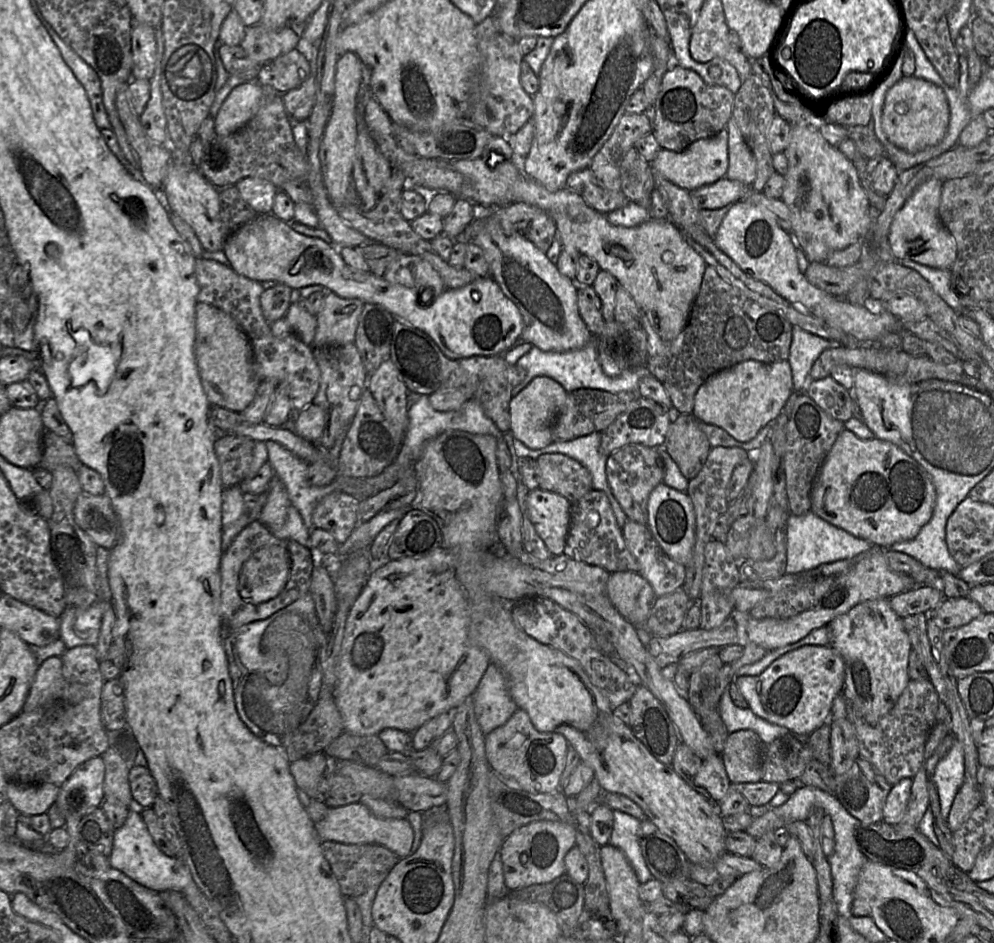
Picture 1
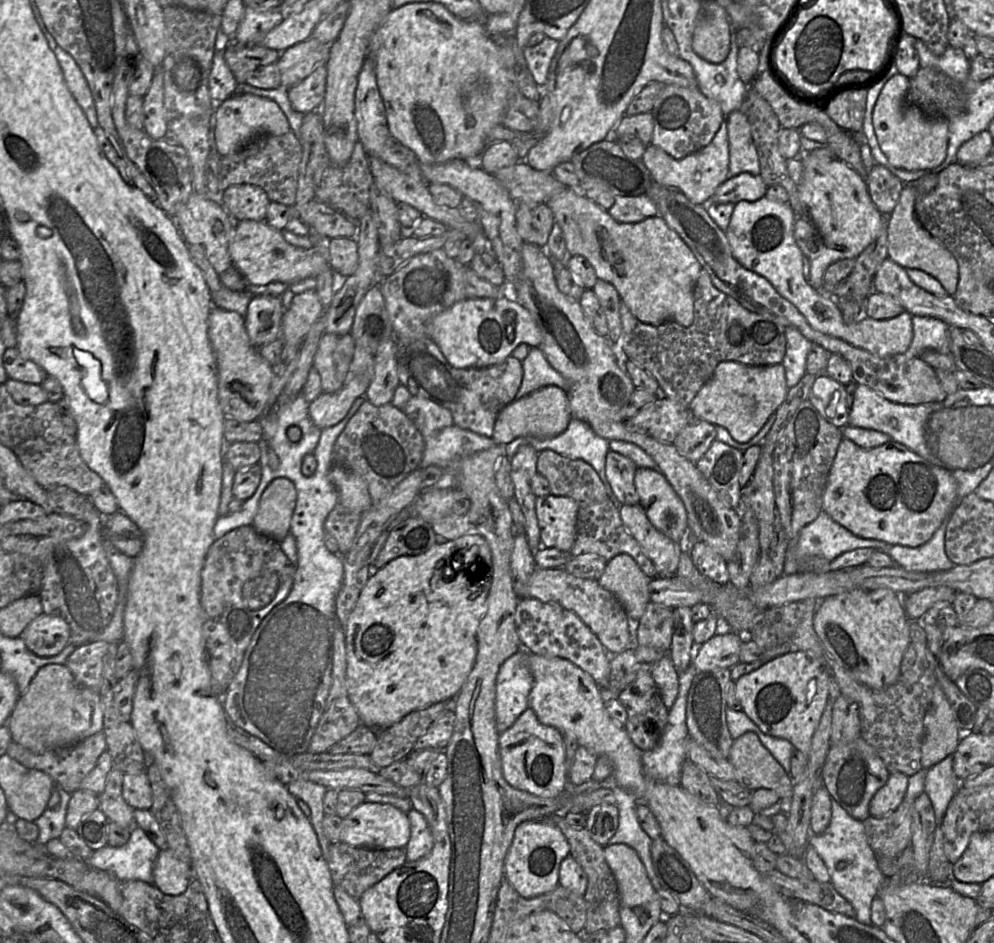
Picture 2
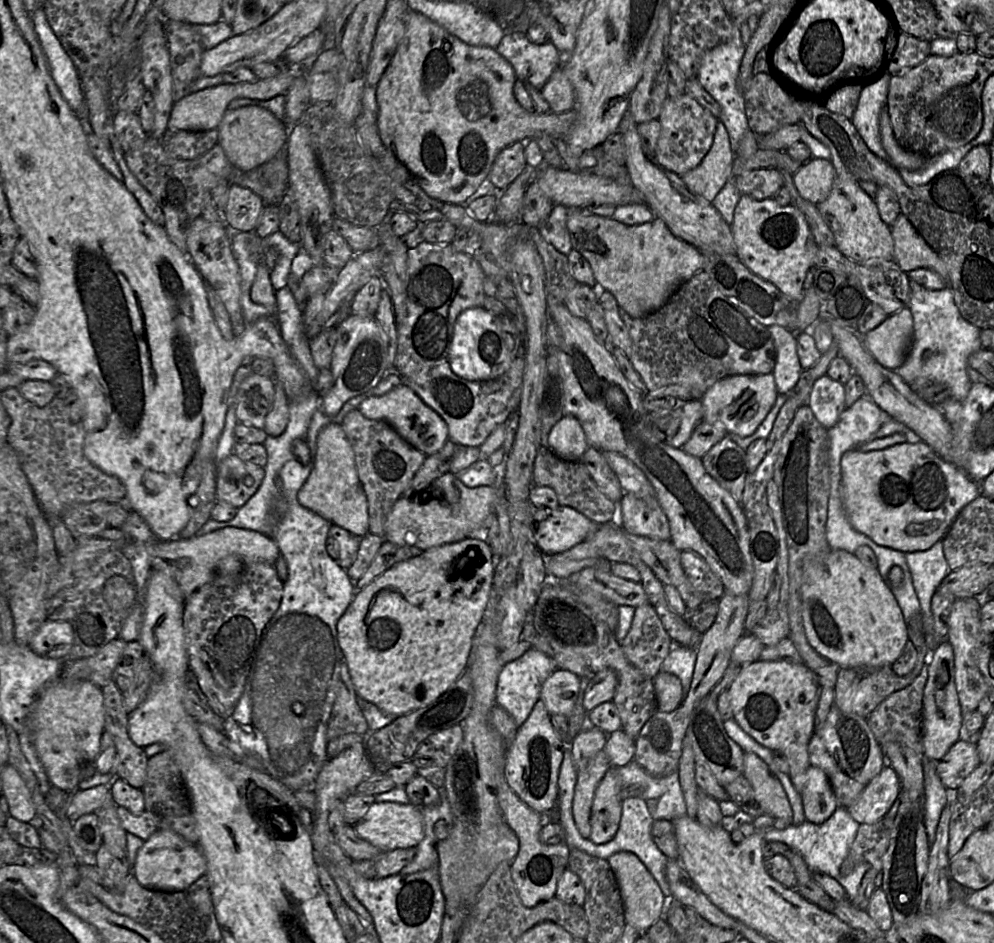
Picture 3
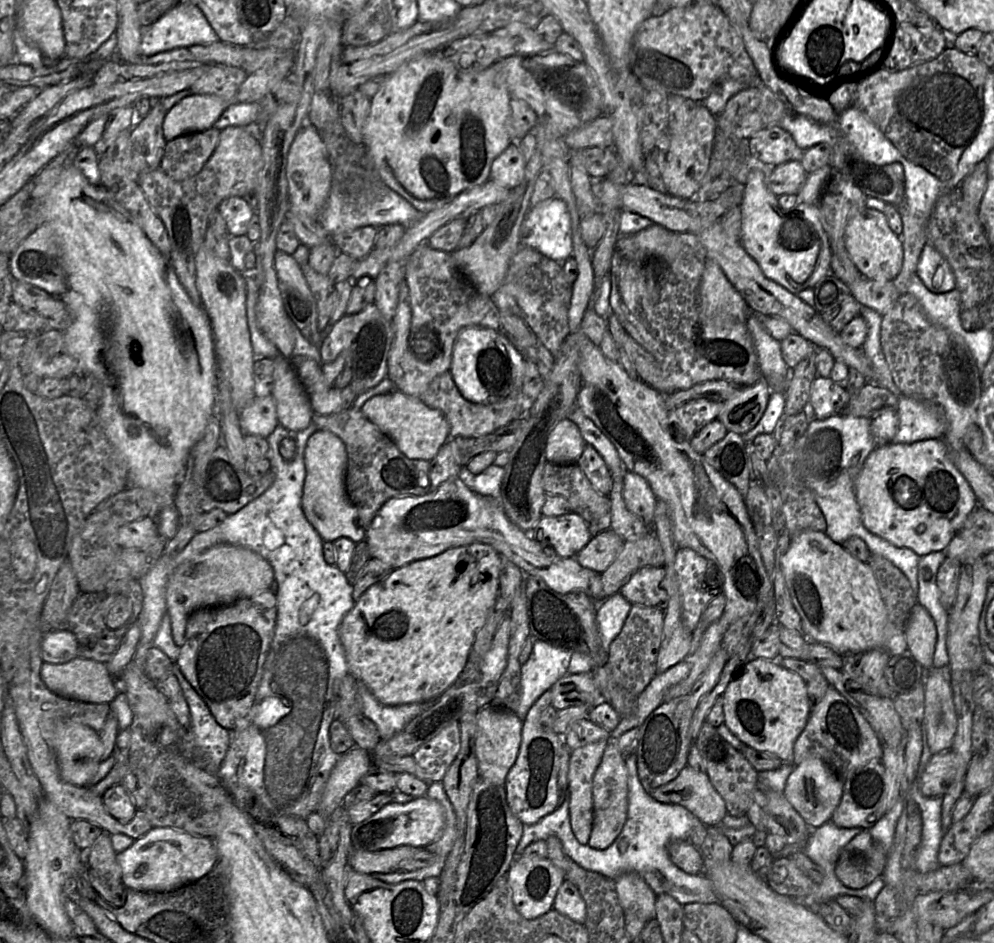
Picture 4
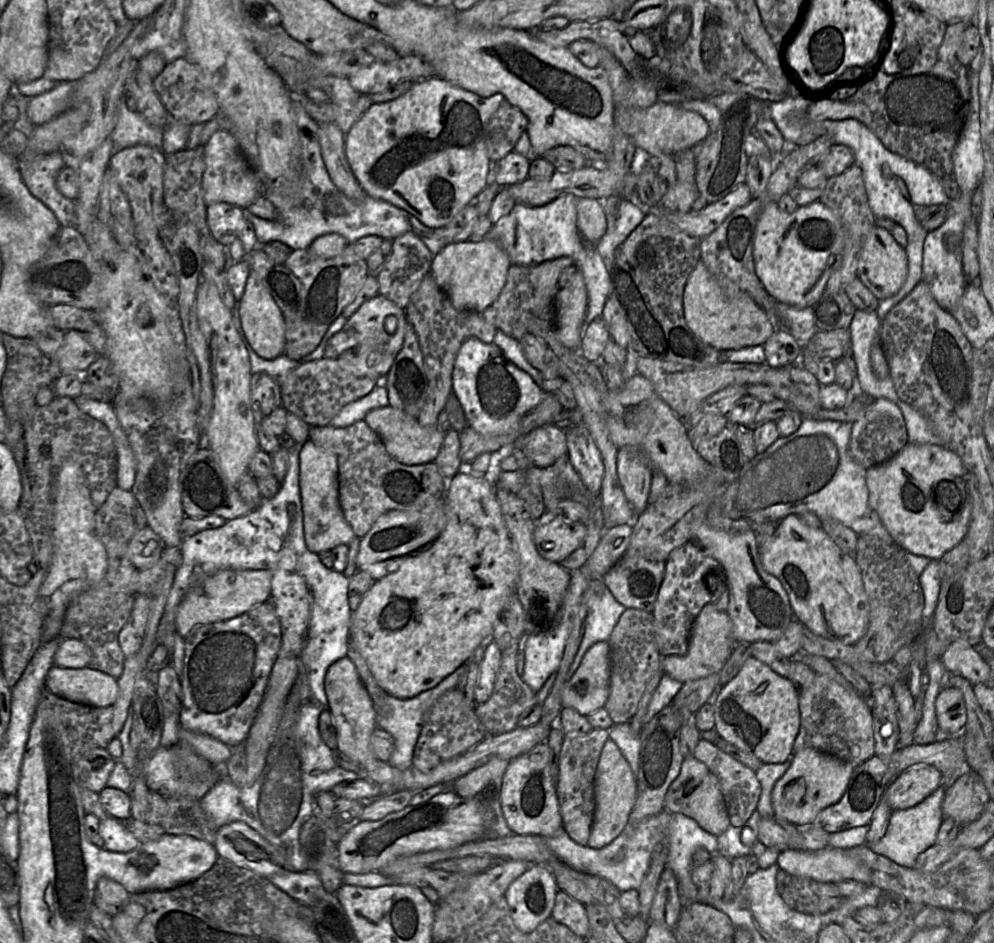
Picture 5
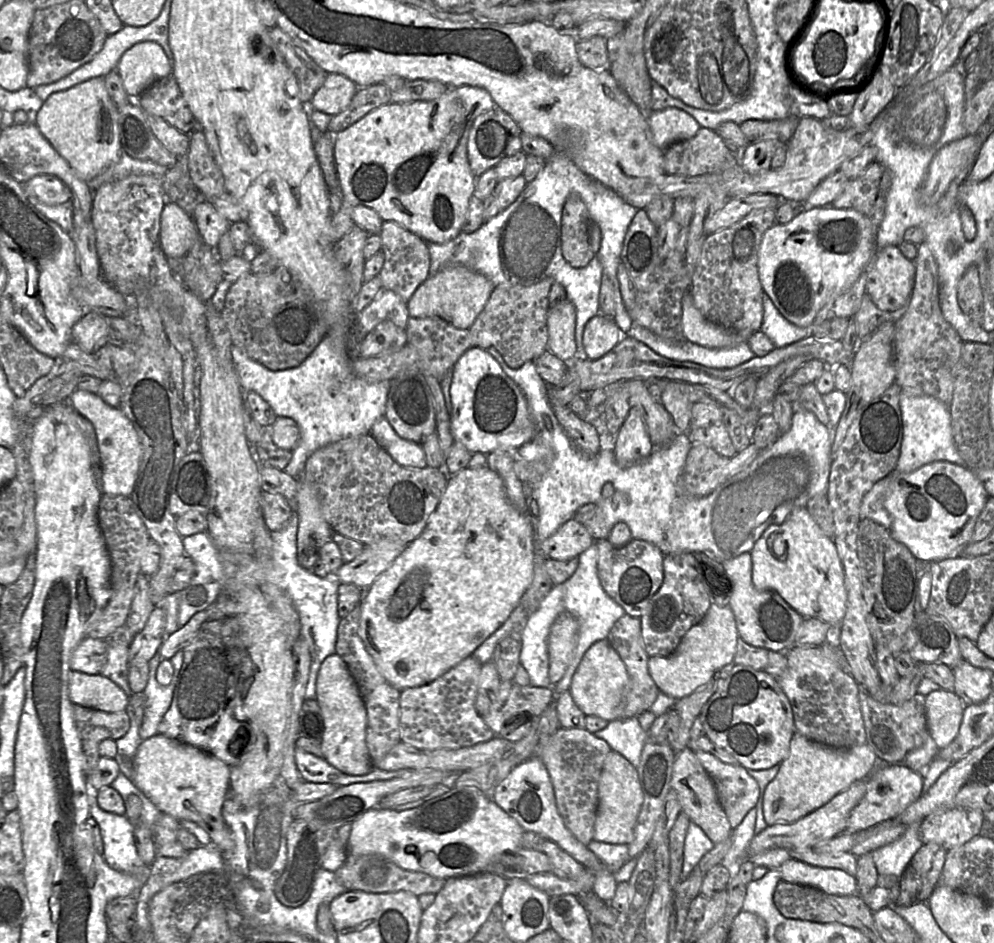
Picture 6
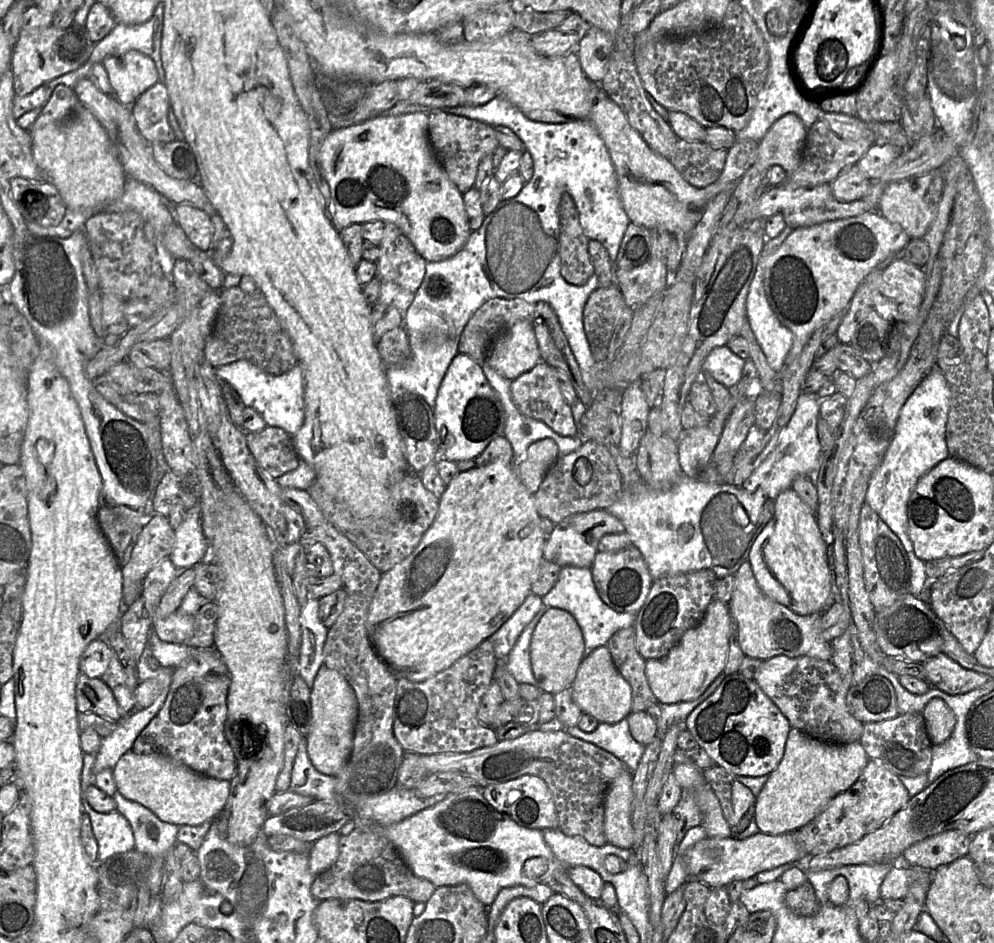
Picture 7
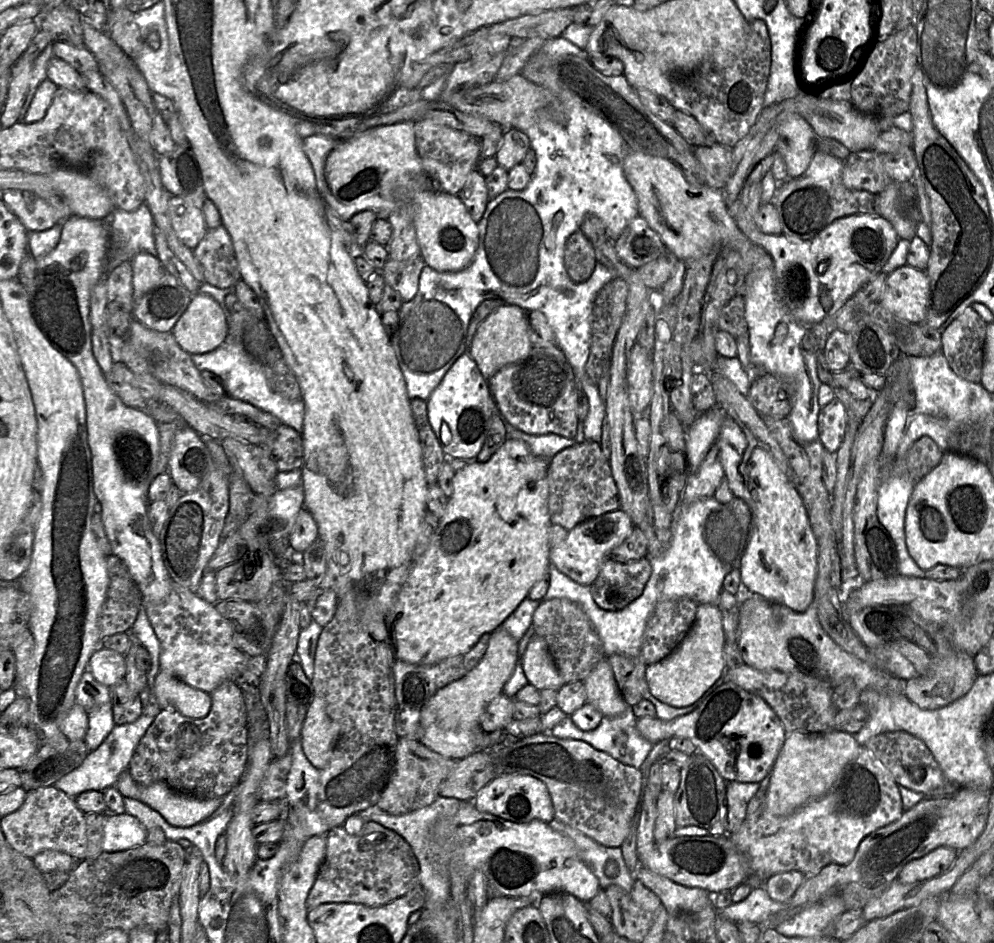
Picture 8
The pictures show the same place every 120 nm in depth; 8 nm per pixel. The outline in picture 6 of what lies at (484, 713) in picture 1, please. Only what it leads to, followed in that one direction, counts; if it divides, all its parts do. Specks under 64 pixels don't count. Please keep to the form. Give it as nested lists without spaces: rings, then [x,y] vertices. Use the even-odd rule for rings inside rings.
[[[564,583],[554,586],[550,593],[541,602],[538,610],[529,616],[526,627],[522,632],[520,665],[527,670],[531,685],[536,687],[553,687],[549,679],[548,637],[553,623],[557,617],[566,610],[564,606],[564,596]]]

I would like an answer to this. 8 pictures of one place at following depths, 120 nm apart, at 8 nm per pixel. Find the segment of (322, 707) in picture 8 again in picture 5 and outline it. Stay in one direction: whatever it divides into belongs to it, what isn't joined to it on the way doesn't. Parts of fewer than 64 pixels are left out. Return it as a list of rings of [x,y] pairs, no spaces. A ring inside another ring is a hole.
[[[348,657],[334,662],[325,676],[325,692],[328,708],[337,730],[337,750],[360,766],[370,781],[382,785],[399,778],[403,771],[377,759],[372,751],[371,736],[377,727],[376,712],[354,663]]]

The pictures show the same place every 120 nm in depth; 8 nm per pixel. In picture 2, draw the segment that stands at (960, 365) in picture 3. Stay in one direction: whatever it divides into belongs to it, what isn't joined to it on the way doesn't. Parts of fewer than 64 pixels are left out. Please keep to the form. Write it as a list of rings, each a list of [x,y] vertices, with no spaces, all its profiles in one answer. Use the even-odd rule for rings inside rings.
[[[912,315],[912,326],[913,338],[910,346],[906,352],[893,357],[897,363],[919,357],[926,350],[951,354],[950,325],[937,318]]]

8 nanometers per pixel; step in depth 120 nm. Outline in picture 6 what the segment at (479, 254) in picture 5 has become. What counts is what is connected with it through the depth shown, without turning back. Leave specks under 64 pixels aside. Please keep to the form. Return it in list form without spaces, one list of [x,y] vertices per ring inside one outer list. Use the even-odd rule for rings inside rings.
[[[462,265],[446,266],[417,288],[408,301],[409,315],[415,318],[439,317],[457,328],[468,329],[484,309],[494,288],[481,273]]]

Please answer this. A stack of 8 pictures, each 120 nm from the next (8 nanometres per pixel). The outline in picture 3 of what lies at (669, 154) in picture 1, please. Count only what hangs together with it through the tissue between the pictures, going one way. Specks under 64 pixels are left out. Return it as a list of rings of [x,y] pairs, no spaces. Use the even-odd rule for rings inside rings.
[[[719,121],[713,143],[704,159],[680,178],[694,195],[712,203],[732,177],[733,161],[734,154],[730,148],[728,132],[725,125]]]

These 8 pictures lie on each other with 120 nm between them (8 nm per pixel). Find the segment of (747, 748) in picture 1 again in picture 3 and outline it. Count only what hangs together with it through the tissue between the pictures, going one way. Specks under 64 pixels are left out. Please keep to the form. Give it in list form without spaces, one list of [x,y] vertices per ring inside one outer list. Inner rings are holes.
[[[745,752],[744,776],[751,783],[754,792],[753,804],[761,808],[765,815],[793,824],[793,810],[780,780],[772,773],[768,764],[753,752]]]

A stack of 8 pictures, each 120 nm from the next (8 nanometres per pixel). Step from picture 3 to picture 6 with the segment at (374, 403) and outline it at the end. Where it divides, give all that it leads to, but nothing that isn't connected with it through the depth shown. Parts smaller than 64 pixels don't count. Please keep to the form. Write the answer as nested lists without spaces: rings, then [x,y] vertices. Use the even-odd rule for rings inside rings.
[[[386,417],[380,418],[371,428],[371,434],[394,461],[404,467],[427,467],[422,444],[401,438]]]

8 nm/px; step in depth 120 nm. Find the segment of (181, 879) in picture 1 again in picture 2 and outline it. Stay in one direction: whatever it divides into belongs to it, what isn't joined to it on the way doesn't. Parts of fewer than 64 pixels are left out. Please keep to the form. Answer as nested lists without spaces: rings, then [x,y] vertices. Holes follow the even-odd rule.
[[[134,824],[125,845],[105,845],[93,851],[86,862],[119,881],[140,880],[152,884],[153,864],[159,851],[145,832]]]

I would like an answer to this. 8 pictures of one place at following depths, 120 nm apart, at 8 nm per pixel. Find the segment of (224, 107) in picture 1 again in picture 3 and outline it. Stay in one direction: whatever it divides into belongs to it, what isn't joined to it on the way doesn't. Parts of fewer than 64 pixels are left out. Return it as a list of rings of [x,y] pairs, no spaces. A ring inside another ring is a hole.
[[[256,105],[227,110],[217,127],[218,144],[227,159],[237,169],[249,171],[273,158],[287,145],[287,129],[282,120],[269,110]]]

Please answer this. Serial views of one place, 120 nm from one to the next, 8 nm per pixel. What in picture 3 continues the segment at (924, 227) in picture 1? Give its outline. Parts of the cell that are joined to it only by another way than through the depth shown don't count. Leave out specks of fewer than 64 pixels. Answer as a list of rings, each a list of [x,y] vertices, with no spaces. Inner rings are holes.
[[[900,213],[890,226],[894,248],[893,259],[904,272],[927,268],[939,274],[949,286],[946,264],[927,244],[908,218]]]

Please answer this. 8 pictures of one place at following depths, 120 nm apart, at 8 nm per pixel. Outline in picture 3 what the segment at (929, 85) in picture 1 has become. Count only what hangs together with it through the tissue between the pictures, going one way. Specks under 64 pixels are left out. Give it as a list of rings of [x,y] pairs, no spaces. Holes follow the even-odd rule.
[[[883,107],[879,115],[879,133],[881,144],[895,167],[903,167],[908,170],[922,168],[931,157],[922,153],[913,152],[902,147],[896,140],[891,125],[887,107]]]

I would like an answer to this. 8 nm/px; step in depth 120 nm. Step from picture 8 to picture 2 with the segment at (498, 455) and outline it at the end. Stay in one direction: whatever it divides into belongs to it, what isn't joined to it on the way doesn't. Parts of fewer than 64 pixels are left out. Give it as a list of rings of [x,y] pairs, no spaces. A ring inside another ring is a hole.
[[[466,534],[455,540],[436,543],[428,551],[420,555],[403,555],[390,561],[383,568],[372,572],[368,582],[361,591],[358,601],[352,610],[345,627],[345,644],[347,658],[347,689],[348,696],[360,717],[361,725],[367,728],[375,726],[390,727],[401,721],[413,711],[426,709],[438,702],[454,699],[461,689],[467,676],[471,672],[477,655],[477,630],[481,619],[487,611],[487,598],[492,583],[492,558],[486,540],[477,534]],[[472,546],[472,550],[465,551],[459,556],[459,548]],[[473,552],[473,557],[470,556]],[[478,557],[478,558],[477,558]],[[462,560],[461,569],[455,564]]]

